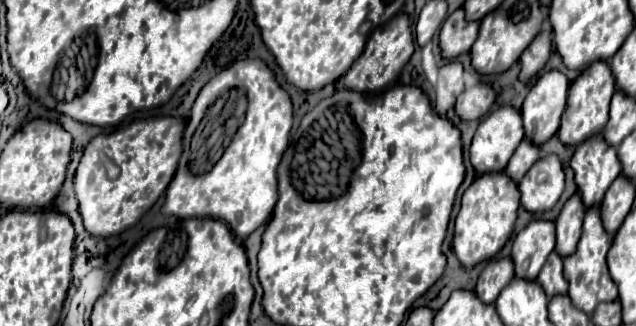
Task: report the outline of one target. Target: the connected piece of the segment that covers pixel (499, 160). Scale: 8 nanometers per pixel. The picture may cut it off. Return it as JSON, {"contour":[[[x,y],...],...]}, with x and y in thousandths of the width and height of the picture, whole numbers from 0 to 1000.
{"contour":[[[786,325],[755,374],[739,448],[739,497],[752,534],[792,528],[821,429],[818,344],[805,325]]]}

